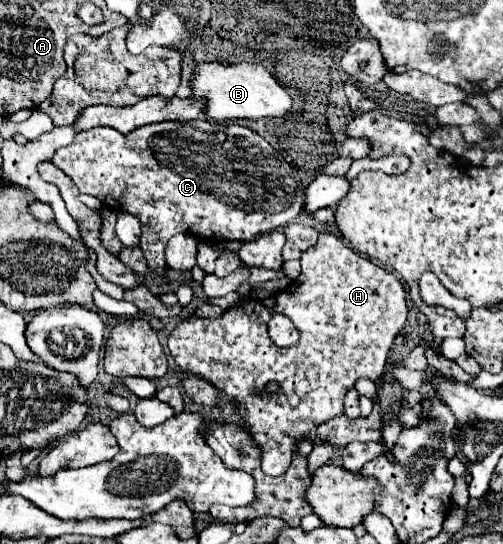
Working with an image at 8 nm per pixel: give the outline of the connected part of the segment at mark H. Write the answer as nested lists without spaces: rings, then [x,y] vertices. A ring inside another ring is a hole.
[[[325,230],[319,234],[317,244],[303,252],[299,278],[285,290],[275,292],[273,302],[273,308],[269,308],[263,306],[263,300],[247,294],[237,306],[227,308],[219,318],[191,316],[171,332],[169,352],[183,374],[195,374],[207,380],[235,404],[239,416],[245,420],[247,432],[261,450],[263,472],[269,476],[283,476],[297,446],[307,440],[311,430],[335,416],[343,416],[343,400],[347,390],[353,388],[359,378],[369,378],[373,382],[381,378],[393,338],[403,328],[409,310],[403,282],[397,276],[385,272],[367,258],[361,258],[343,238]],[[273,312],[285,314],[299,330],[299,342],[295,346],[279,348],[271,342],[267,322]],[[269,382],[279,384],[279,392],[275,392],[275,396],[263,396],[263,392],[259,392],[259,388]]]

